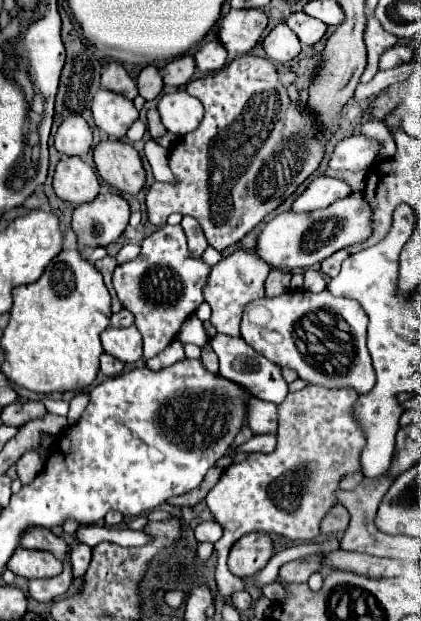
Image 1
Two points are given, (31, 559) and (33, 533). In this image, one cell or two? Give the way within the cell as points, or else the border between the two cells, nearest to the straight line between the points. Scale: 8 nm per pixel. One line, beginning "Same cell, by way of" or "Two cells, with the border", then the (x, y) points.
Two cells, with the border (20, 547), (29, 548), (32, 550), (41, 550), (44, 552), (51, 552), (58, 560), (61, 560), (64, 564)

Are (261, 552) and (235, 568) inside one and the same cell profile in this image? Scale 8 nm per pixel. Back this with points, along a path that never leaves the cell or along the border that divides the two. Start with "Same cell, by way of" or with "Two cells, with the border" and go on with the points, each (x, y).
Same cell, by way of (257, 566)

